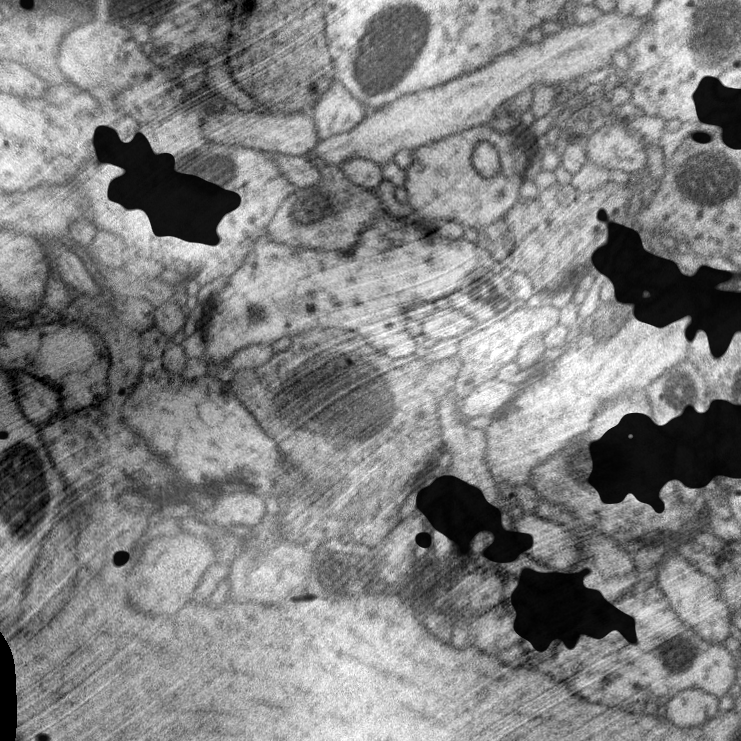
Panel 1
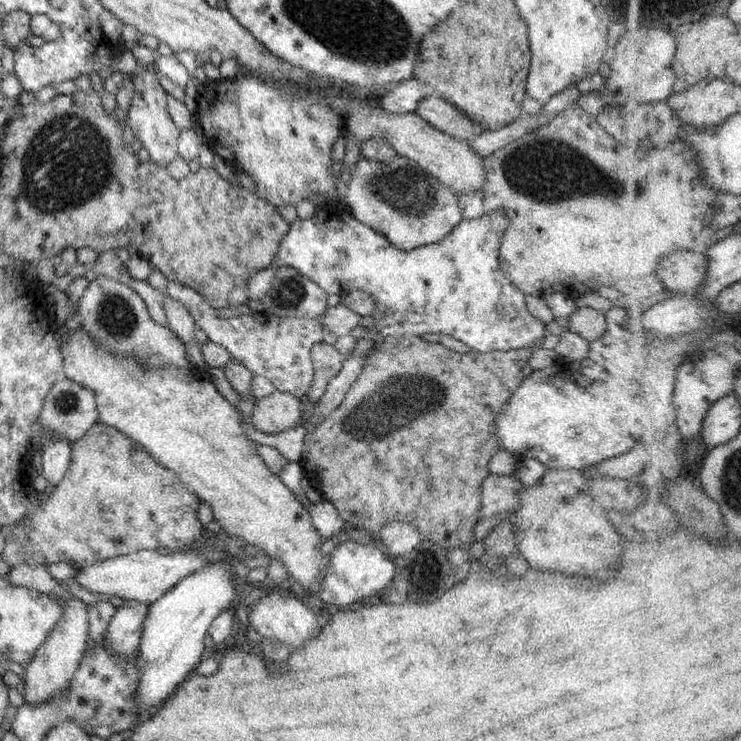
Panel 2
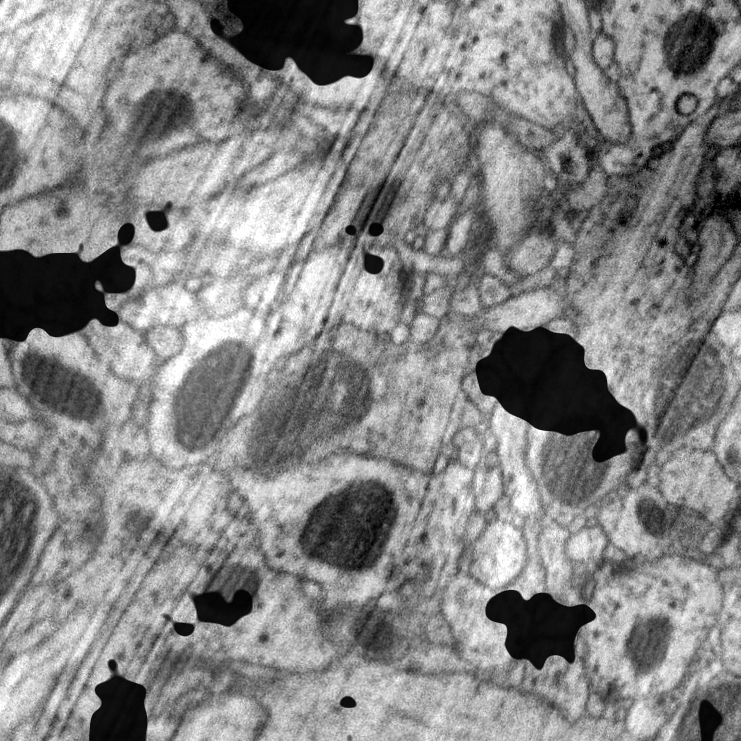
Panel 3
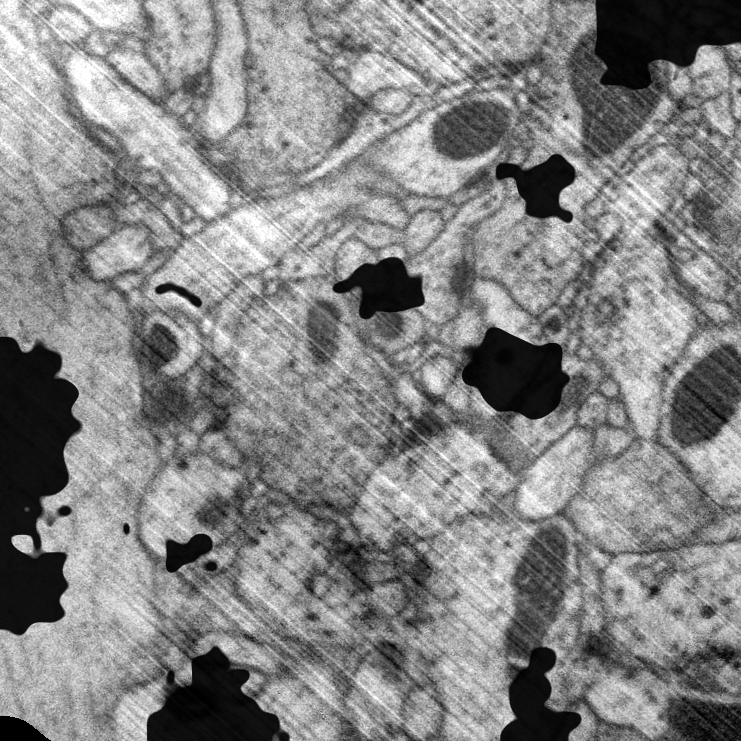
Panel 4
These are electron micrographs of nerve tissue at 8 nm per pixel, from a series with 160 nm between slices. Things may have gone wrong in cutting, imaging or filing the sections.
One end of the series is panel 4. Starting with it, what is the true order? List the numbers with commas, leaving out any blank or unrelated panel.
4, 2, 1, 3

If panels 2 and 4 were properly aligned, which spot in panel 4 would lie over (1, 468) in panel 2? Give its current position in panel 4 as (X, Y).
(350, 17)

